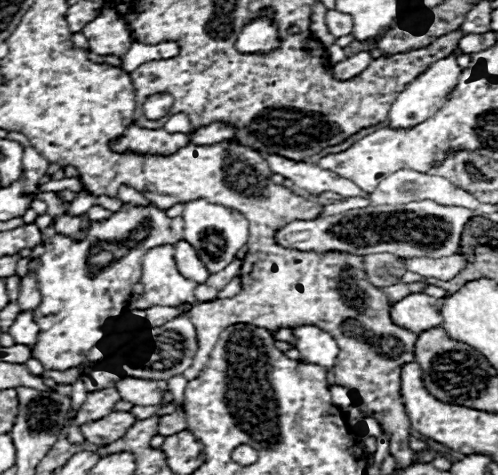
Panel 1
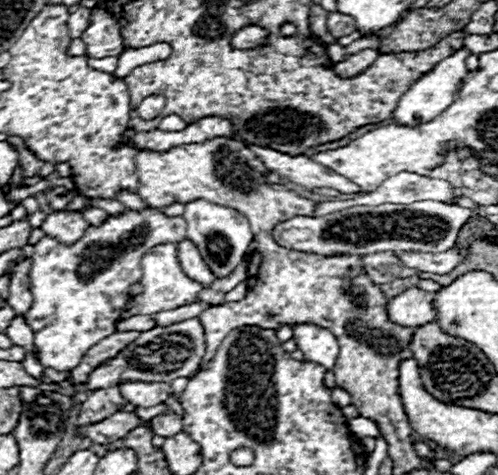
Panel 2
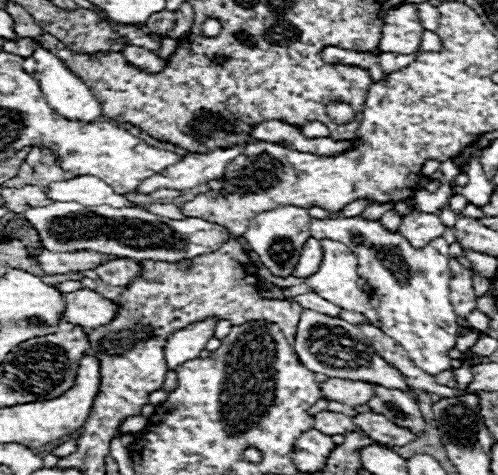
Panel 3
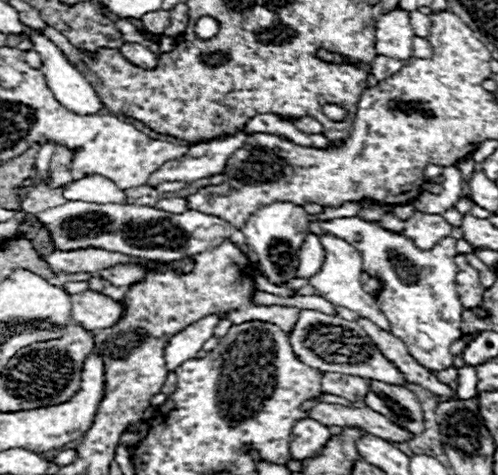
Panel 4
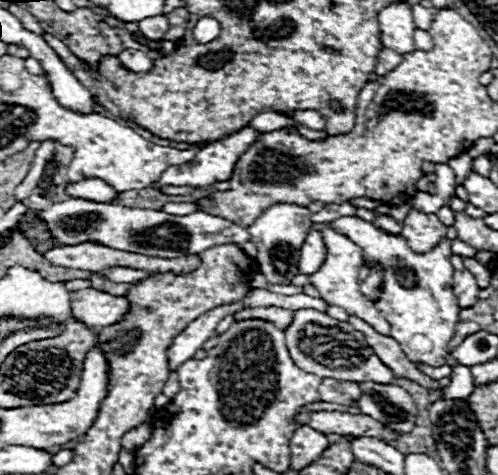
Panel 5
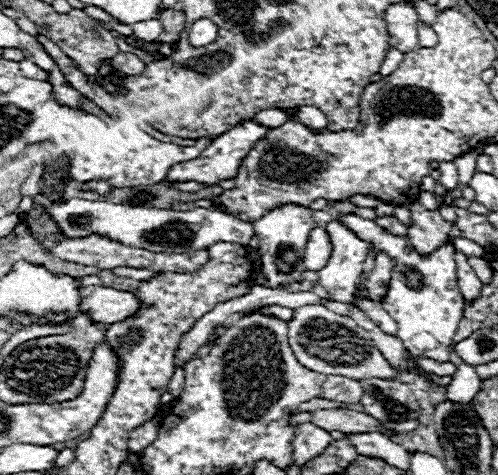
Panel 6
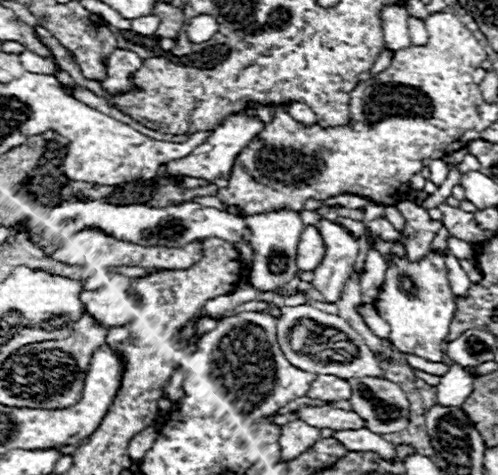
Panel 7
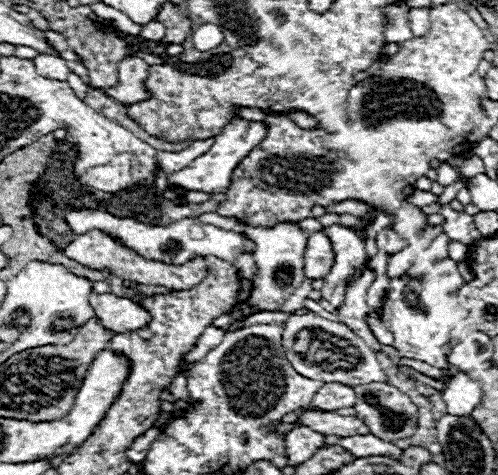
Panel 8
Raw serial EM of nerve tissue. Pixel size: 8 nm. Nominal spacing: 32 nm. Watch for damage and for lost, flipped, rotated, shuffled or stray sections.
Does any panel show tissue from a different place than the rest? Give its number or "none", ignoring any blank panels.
none

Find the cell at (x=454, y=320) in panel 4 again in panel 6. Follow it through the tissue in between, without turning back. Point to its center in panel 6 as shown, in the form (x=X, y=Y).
(x=424, y=299)

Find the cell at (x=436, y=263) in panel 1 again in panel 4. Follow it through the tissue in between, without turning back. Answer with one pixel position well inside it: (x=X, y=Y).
(x=89, y=259)

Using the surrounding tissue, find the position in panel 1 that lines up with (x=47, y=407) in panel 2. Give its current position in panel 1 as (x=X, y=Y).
(x=45, y=409)

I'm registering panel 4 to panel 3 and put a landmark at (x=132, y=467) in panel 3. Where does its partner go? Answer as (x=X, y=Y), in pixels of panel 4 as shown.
(x=133, y=471)

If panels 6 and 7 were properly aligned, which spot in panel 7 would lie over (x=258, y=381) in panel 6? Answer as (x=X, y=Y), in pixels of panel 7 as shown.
(x=248, y=379)

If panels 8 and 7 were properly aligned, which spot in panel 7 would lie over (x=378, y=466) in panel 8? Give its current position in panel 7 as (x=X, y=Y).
(x=369, y=459)

